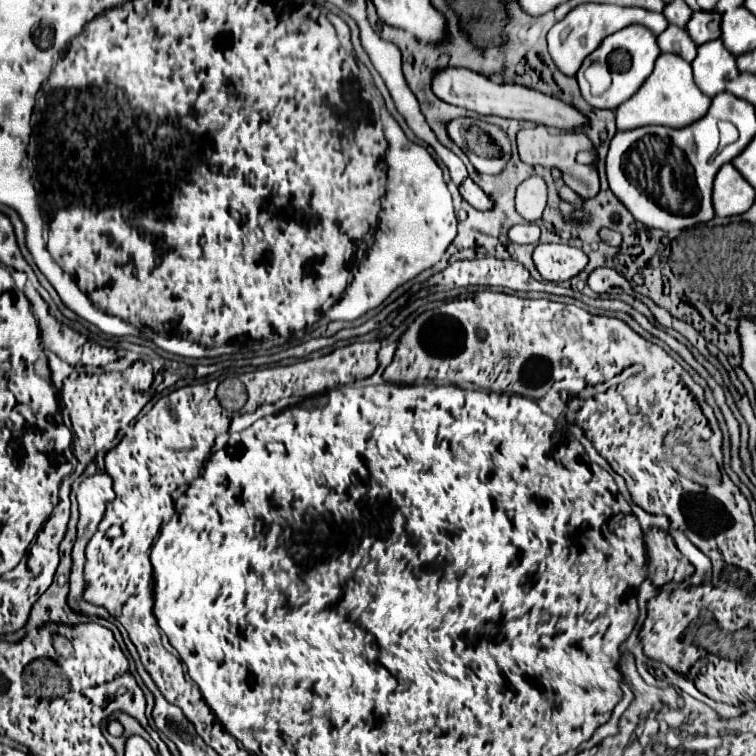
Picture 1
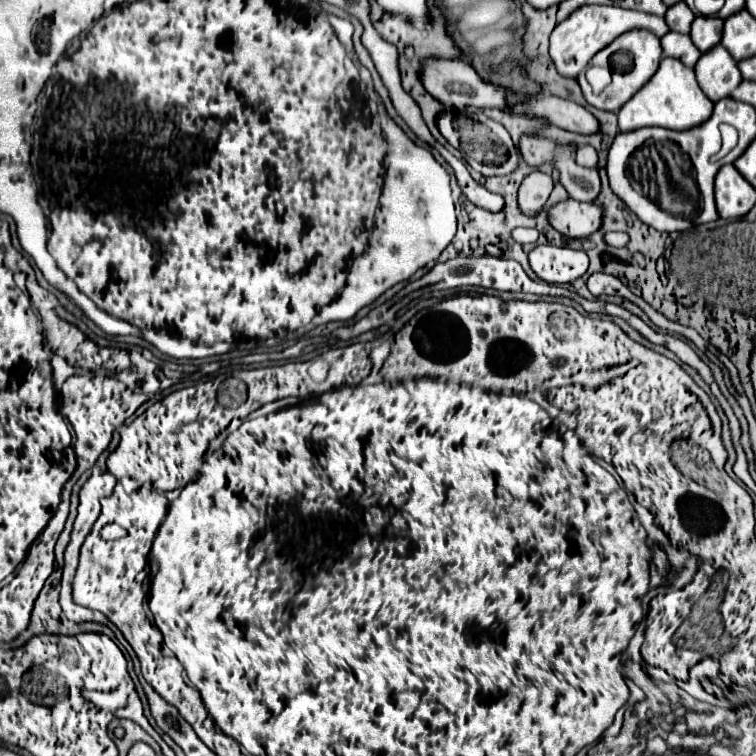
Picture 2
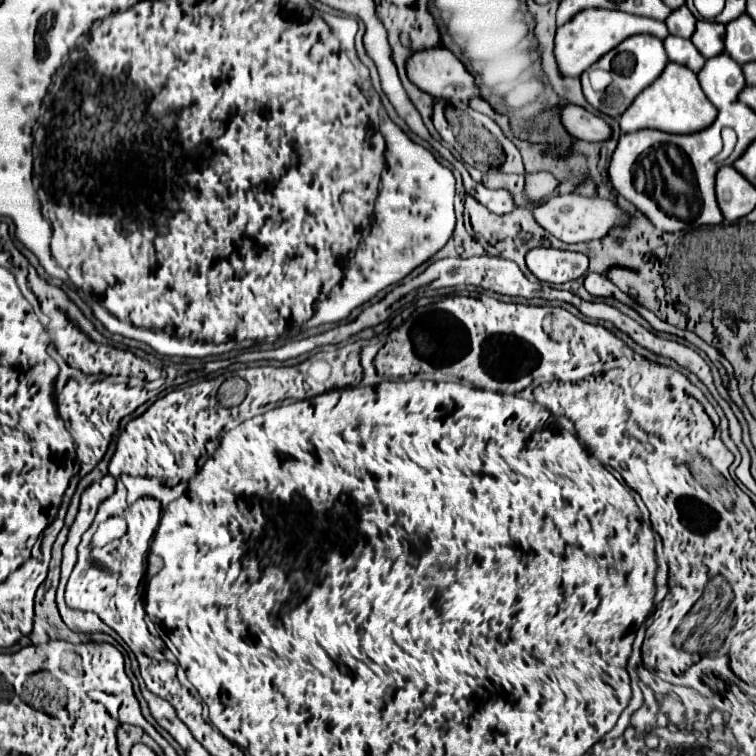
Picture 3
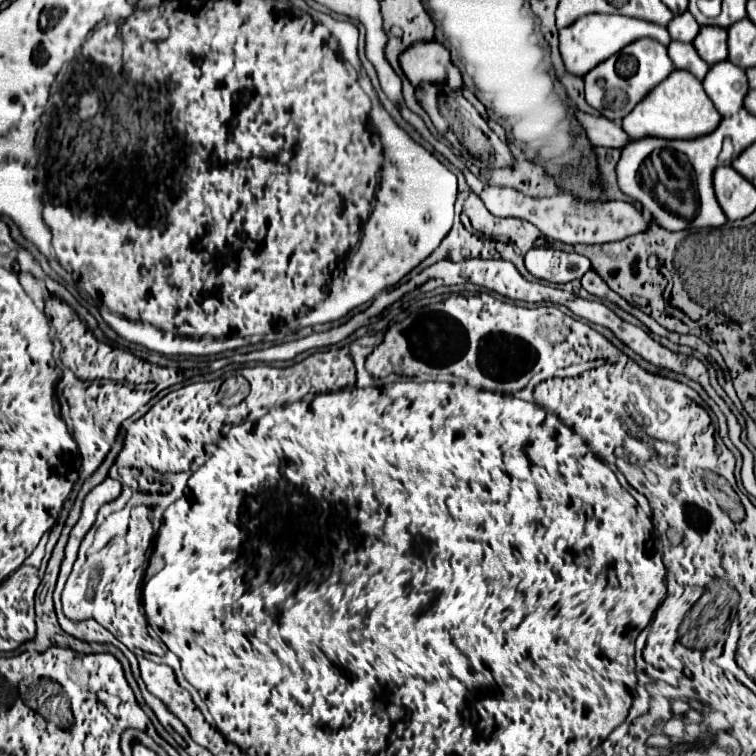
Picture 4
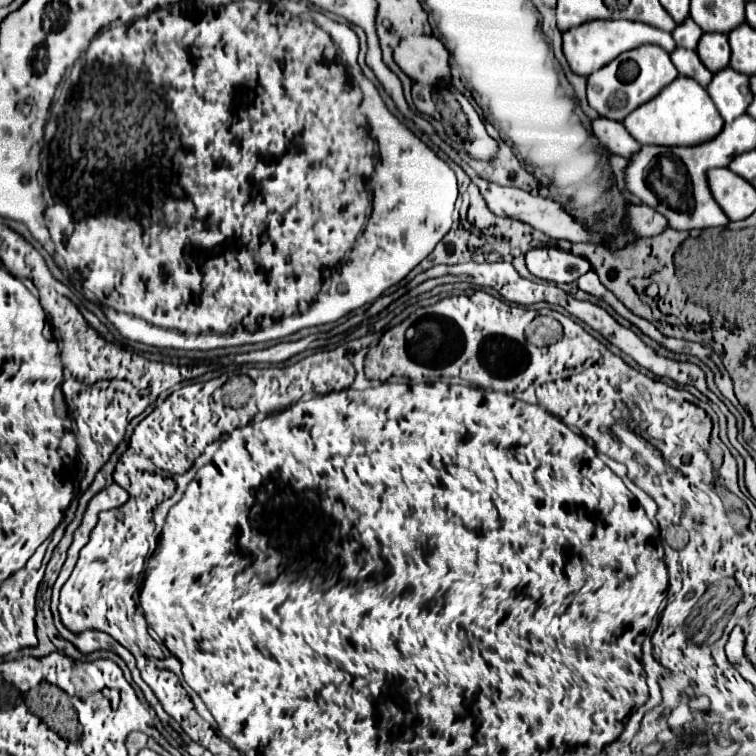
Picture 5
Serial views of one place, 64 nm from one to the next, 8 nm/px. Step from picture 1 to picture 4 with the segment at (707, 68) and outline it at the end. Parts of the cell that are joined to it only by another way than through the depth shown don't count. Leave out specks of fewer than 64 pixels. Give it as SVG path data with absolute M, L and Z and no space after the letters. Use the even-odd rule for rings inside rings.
M724 60L724 64L714 64L702 84L722 116L736 114L744 106L744 98L750 90L746 72L728 60Z

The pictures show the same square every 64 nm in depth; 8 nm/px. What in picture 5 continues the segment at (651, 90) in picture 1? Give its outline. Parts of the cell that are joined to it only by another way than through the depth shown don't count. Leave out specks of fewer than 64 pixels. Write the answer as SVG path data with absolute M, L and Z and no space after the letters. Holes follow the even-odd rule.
M678 76L676 82L668 84L668 88L664 88L664 92L660 92L656 100L650 100L648 104L636 108L636 112L626 116L622 124L640 144L696 146L718 136L716 132L722 130L724 120L720 120L712 98L708 98L708 92L700 84L696 84L692 78Z

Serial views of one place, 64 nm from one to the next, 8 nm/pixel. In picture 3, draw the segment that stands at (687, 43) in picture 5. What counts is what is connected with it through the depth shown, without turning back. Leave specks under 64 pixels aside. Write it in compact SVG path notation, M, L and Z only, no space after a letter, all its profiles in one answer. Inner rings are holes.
M684 6L678 8L676 12L672 12L666 20L666 26L670 30L672 36L680 36L680 38L690 38L696 30L696 18L694 14Z

